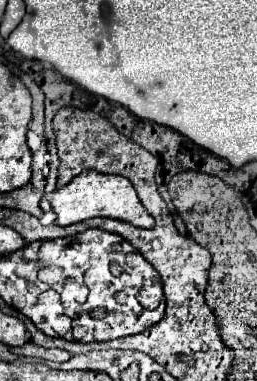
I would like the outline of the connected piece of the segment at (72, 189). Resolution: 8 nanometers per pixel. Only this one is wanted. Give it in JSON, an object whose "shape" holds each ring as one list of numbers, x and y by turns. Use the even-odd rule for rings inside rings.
{"shape":[[86,170,78,174,74,180,70,180,66,186,52,192,52,210,56,212,56,224,58,226,70,226,88,218,106,216,130,222,140,228,152,228,154,218,148,214,148,210,142,206,140,198,136,196,136,190,128,178,116,176,116,174,100,174,96,170]]}

